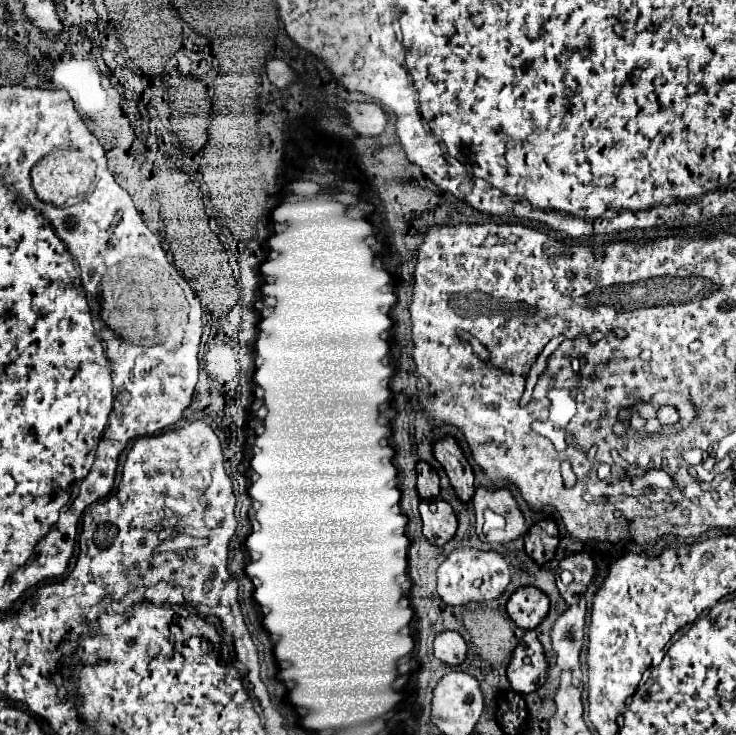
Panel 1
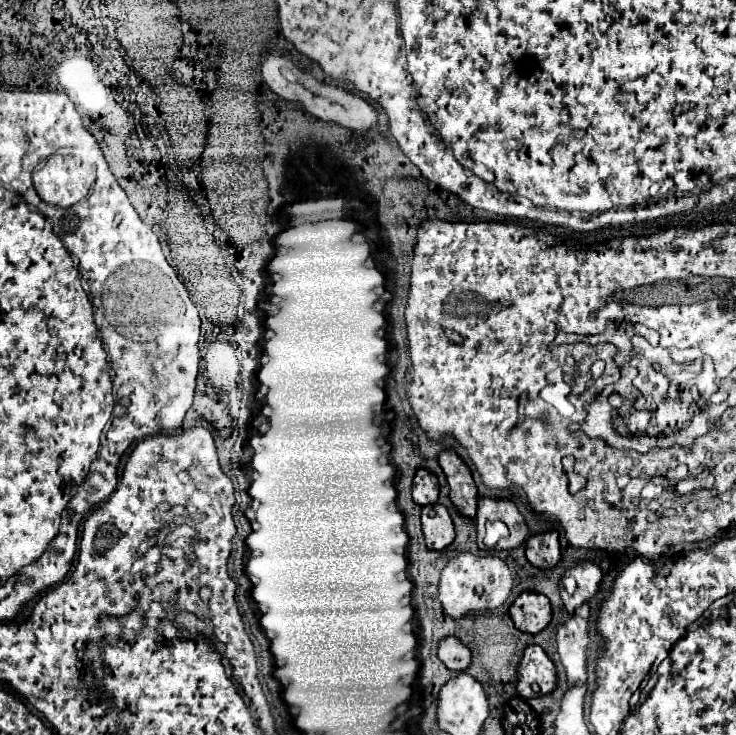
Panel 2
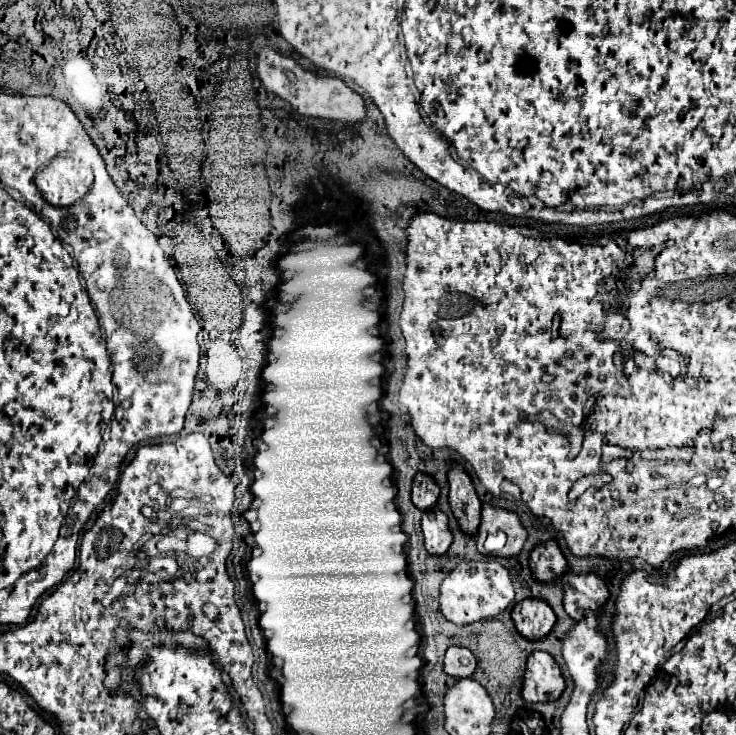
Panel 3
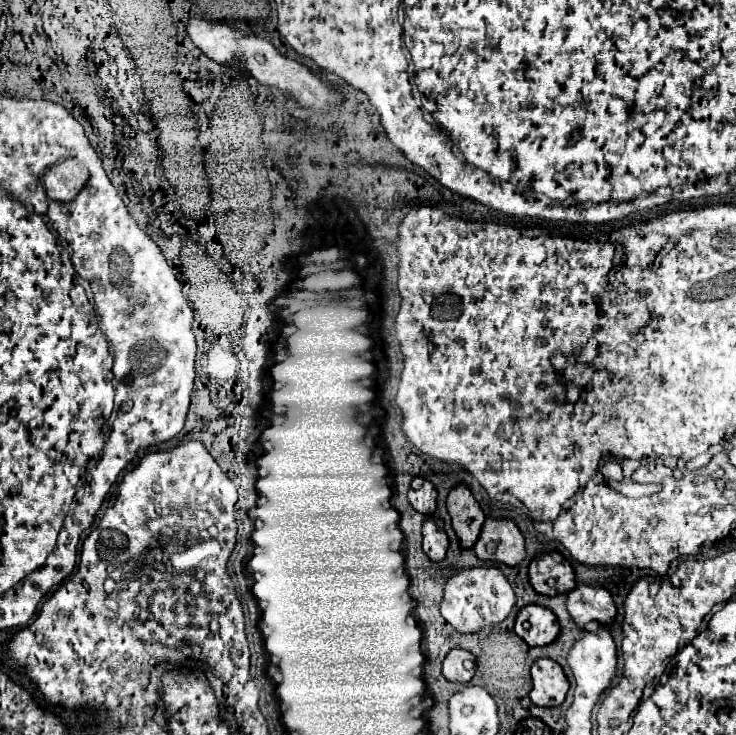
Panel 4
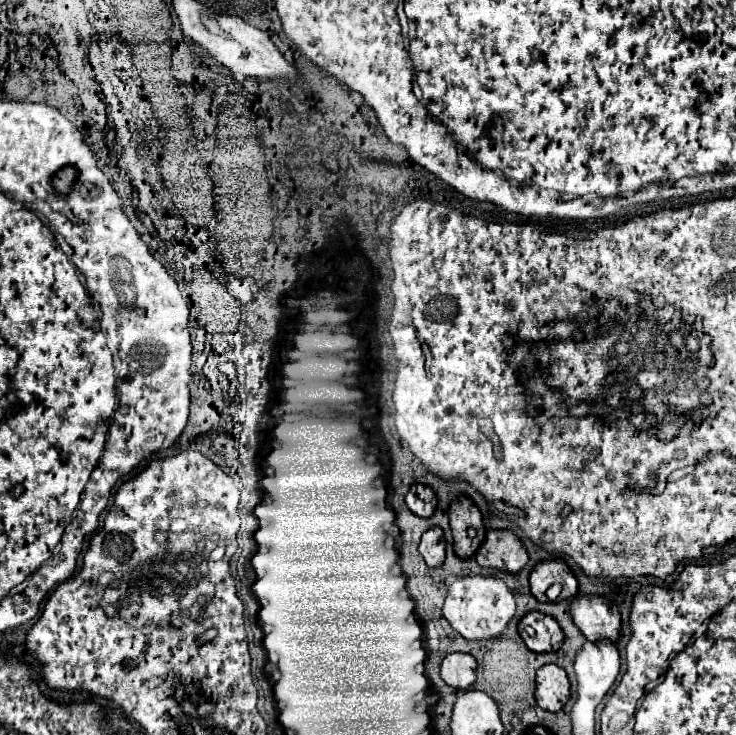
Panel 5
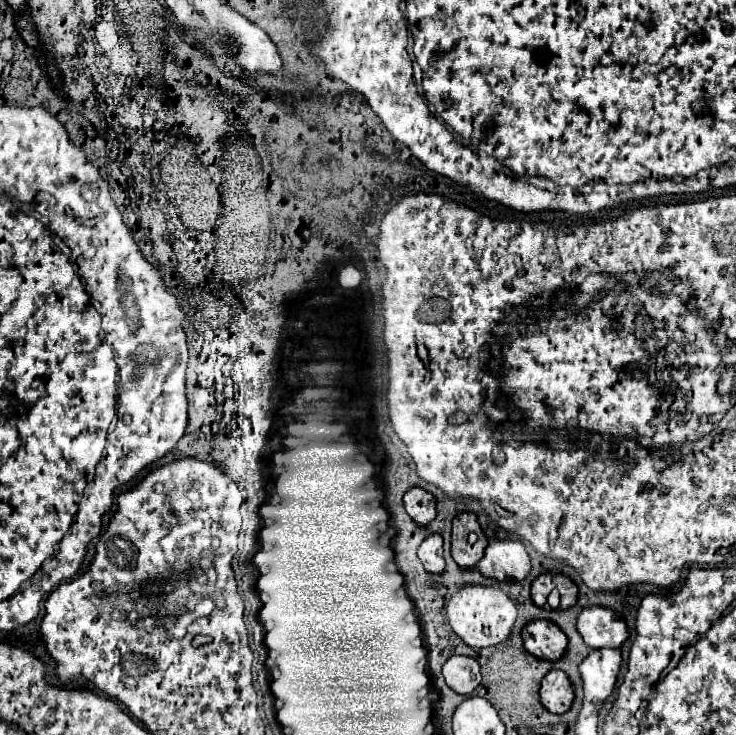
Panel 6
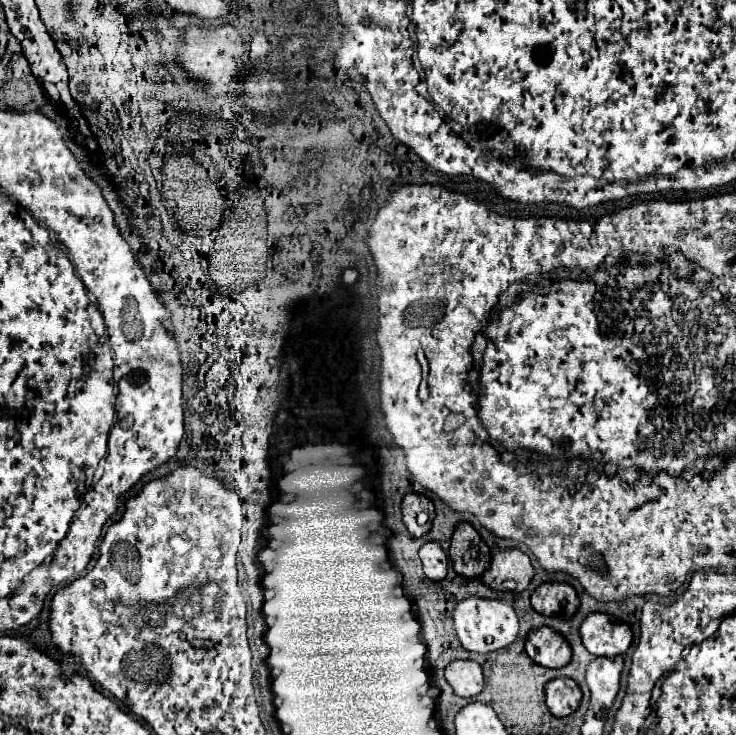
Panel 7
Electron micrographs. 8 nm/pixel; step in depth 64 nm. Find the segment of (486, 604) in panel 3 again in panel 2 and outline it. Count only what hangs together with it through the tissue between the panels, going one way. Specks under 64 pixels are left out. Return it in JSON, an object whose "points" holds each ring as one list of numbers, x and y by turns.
{"points":[[460,552,448,560,440,576,440,602,446,614,452,618,460,618,470,612,480,610,494,610,502,606,512,590,512,574,504,560,498,556,478,556,472,552]]}

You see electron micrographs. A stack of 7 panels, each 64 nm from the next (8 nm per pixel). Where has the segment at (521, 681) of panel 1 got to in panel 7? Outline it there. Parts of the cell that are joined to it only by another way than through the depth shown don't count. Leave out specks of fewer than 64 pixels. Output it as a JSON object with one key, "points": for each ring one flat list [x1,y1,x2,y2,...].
{"points":[[562,676,562,678,552,678,550,682,546,682,544,696,546,696,546,706,550,708,550,712,562,718,572,714,578,708,582,692,572,678]]}

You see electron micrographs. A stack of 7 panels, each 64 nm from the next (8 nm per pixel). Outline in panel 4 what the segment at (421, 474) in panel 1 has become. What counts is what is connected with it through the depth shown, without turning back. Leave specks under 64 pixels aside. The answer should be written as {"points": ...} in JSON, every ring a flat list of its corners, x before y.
{"points":[[414,476,410,492,408,492,408,502,412,504,412,508,416,508,422,514,432,514,436,510,436,488,430,480,422,478,422,476]]}

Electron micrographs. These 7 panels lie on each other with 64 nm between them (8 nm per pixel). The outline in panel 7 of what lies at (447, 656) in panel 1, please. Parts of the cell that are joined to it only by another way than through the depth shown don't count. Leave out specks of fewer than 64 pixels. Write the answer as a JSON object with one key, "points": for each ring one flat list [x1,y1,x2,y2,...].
{"points":[[454,660,446,666,444,672,446,672,446,680,454,688,456,696,472,698,484,686,482,668,474,660]]}

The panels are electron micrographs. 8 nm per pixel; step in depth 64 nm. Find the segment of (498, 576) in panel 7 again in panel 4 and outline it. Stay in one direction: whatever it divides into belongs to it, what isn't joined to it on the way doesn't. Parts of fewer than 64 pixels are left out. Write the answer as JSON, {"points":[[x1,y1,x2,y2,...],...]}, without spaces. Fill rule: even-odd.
{"points":[[488,518,482,526,478,542,474,544,474,552,480,560,516,566,520,564,520,560,524,560,524,536,514,520],[490,540,500,540,496,552,486,552,486,542]]}

